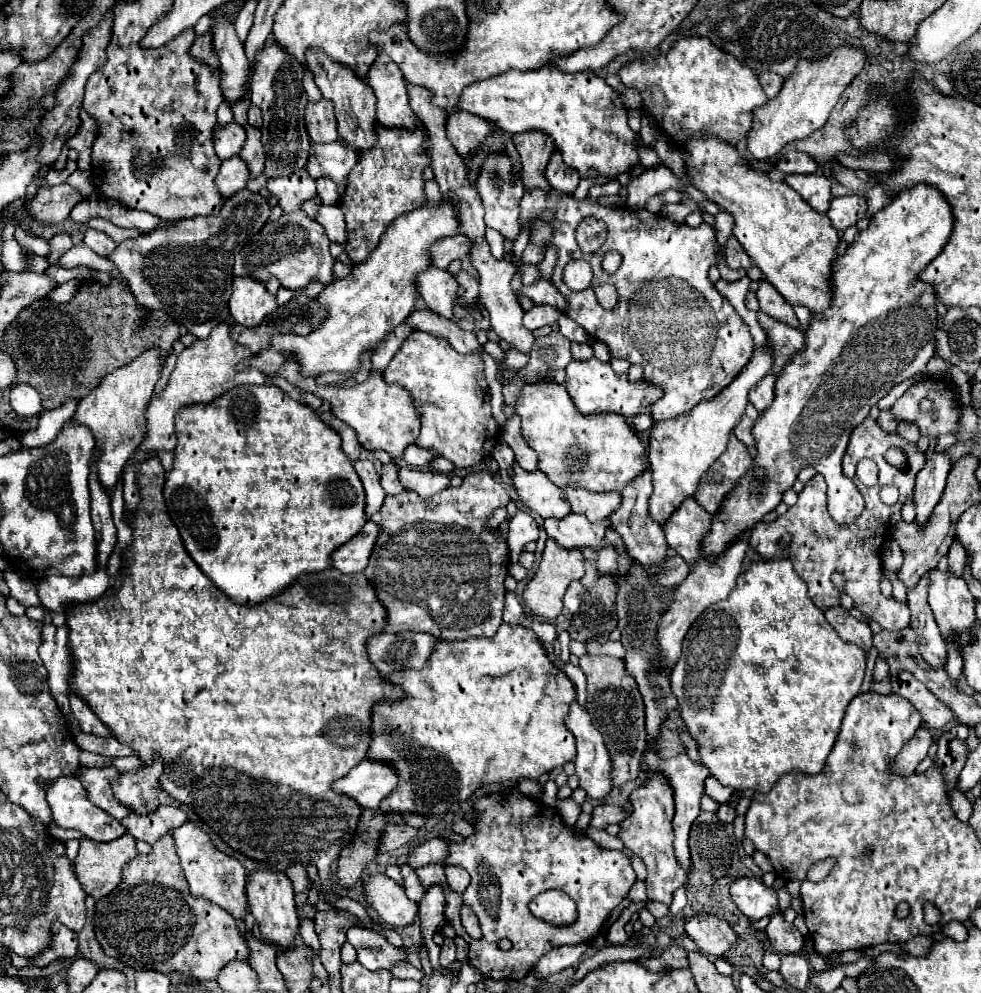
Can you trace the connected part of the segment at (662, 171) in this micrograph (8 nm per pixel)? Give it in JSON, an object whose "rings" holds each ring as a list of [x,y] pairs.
{"rings":[[[653,167],[653,169],[645,169],[641,175],[631,177],[629,185],[627,185],[627,207],[631,209],[641,209],[645,207],[647,199],[663,193],[667,189],[677,189],[677,191],[685,191],[689,193],[697,203],[705,199],[705,195],[701,191],[695,191],[691,185],[685,185],[671,169],[667,167]]]}

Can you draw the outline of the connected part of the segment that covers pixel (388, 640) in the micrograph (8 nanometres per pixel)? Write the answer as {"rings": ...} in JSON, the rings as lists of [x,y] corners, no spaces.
{"rings":[[[379,633],[369,637],[367,655],[385,677],[397,669],[421,669],[433,653],[435,641],[429,633]]]}

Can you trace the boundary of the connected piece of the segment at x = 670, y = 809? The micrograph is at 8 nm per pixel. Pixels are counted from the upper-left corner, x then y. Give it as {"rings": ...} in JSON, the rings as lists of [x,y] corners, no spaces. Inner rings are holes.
{"rings":[[[661,773],[649,775],[647,781],[635,789],[629,797],[633,803],[633,813],[625,821],[621,821],[621,833],[619,839],[627,845],[627,849],[633,851],[633,855],[641,857],[647,865],[647,895],[653,901],[661,901],[665,905],[671,905],[673,893],[687,883],[687,873],[679,867],[673,853],[673,827],[671,819],[675,813],[675,801],[673,801],[673,789]]]}

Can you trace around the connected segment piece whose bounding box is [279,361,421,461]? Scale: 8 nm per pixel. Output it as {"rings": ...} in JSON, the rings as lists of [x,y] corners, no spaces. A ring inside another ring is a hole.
{"rings":[[[287,361],[287,365],[283,365],[283,369],[279,369],[279,377],[285,377],[295,387],[329,401],[333,415],[339,417],[341,421],[345,421],[357,433],[357,441],[365,449],[383,449],[395,461],[399,461],[403,457],[403,451],[409,445],[413,445],[419,435],[421,417],[417,413],[413,397],[401,385],[385,383],[383,373],[379,373],[379,371],[369,371],[369,377],[363,383],[355,383],[349,387],[317,385],[316,376],[303,379],[303,375],[299,375],[299,365],[295,365],[295,361],[293,363]]]}

